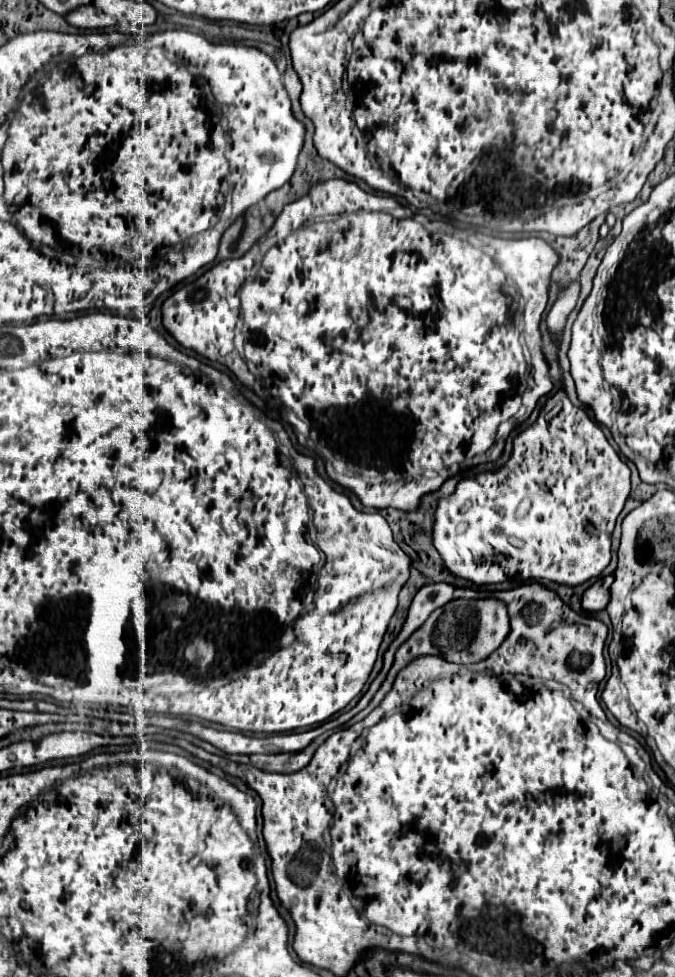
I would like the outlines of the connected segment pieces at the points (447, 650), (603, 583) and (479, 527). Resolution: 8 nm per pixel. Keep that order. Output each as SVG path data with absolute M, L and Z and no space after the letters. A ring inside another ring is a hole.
M483 598L483 600L451 600L445 606L437 608L435 612L431 612L431 616L425 620L425 624L421 628L417 628L413 632L413 636L409 636L399 650L395 652L395 660L391 670L387 672L385 682L381 684L381 688L375 692L373 700L369 702L369 706L365 710L361 710L349 724L355 724L359 720L363 720L385 696L385 692L389 692L389 686L393 684L397 672L409 662L413 660L413 656L419 654L437 654L449 662L457 662L457 664L473 664L473 662L481 662L485 660L491 652L495 652L501 642L505 640L505 636L509 634L509 616L507 616L507 606L505 602L497 600L497 598Z
M603 576L593 586L589 586L581 596L583 610L587 610L587 612L605 610L605 606L609 604L609 588L611 588L611 584L613 584L613 576Z
M559 390L541 410L537 422L515 438L513 454L501 470L479 474L473 480L461 480L455 494L439 502L433 546L449 572L475 584L499 584L515 576L519 580L545 578L567 586L583 584L599 576L611 560L611 532L629 498L629 474L627 464L607 442L601 428Z

